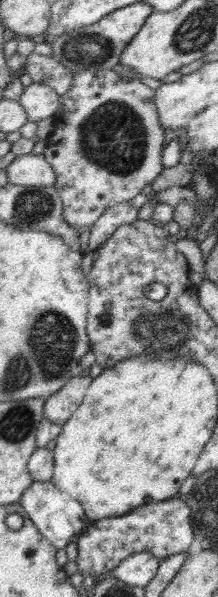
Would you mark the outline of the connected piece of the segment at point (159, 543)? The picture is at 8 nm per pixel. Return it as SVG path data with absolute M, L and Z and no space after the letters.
M175 497L164 501L151 500L118 517L100 518L82 530L77 542L78 572L83 576L92 575L97 579L100 574L114 570L124 558L134 553L150 552L160 560L180 553L186 553L193 540L194 530L191 523L192 511L183 497Z

